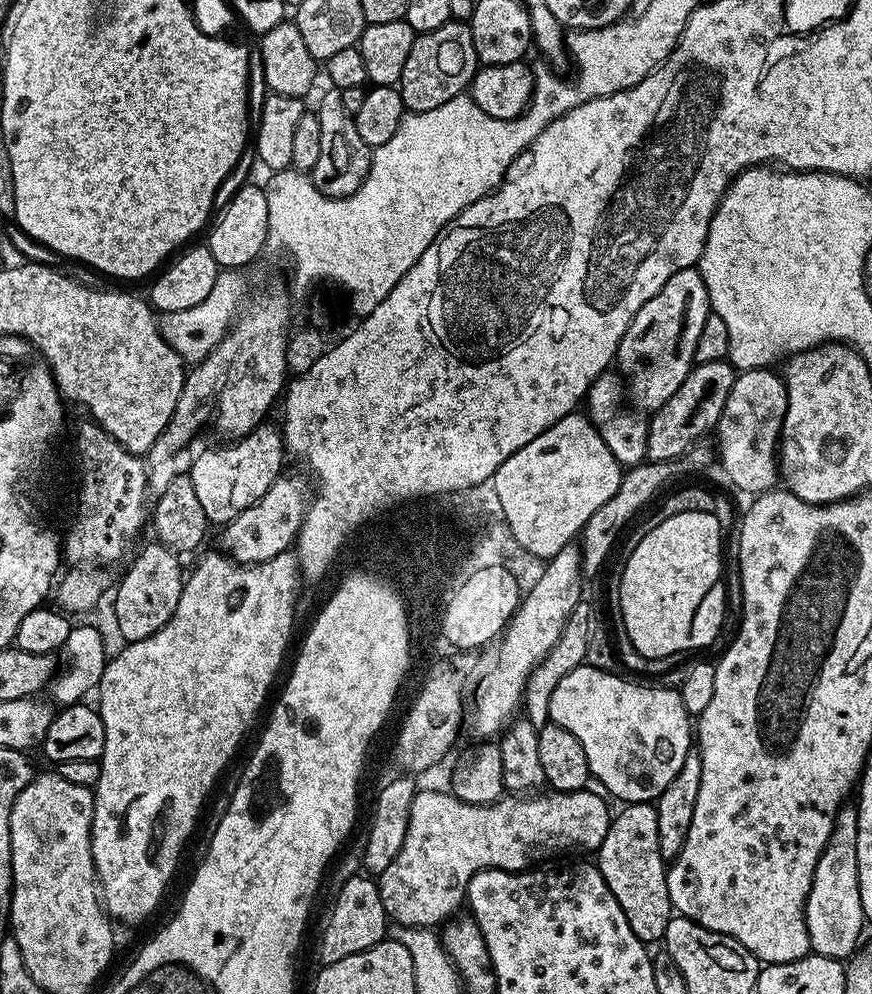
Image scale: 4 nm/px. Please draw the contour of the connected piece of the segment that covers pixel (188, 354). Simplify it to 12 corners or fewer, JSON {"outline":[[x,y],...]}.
{"outline":[[221,271],[190,310],[159,317],[185,365],[205,360],[246,299],[243,275]]}

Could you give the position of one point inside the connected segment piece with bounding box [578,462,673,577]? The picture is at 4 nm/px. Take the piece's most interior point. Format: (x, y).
(637, 485)

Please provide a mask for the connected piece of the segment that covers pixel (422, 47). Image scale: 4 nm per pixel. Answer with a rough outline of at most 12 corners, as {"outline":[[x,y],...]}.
{"outline":[[471,27],[421,32],[399,89],[408,112],[450,102],[478,71]]}

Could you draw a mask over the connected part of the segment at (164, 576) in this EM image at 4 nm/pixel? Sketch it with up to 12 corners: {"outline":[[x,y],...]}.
{"outline":[[151,542],[124,572],[112,612],[121,641],[170,622],[181,557]]}

